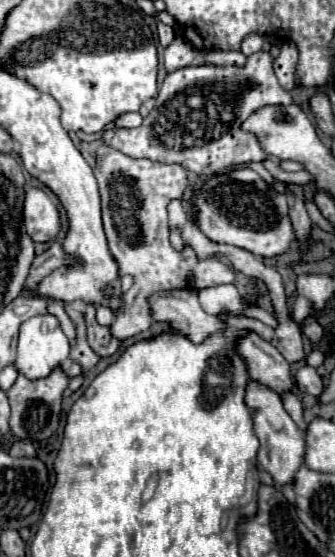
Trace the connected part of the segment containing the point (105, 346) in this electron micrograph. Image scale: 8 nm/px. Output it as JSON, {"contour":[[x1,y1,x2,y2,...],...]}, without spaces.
{"contour":[[87,305,85,309,85,323,87,323,87,339,93,351,99,357,109,357,119,349,119,341,111,337,109,327,101,327,95,319,95,305]]}

